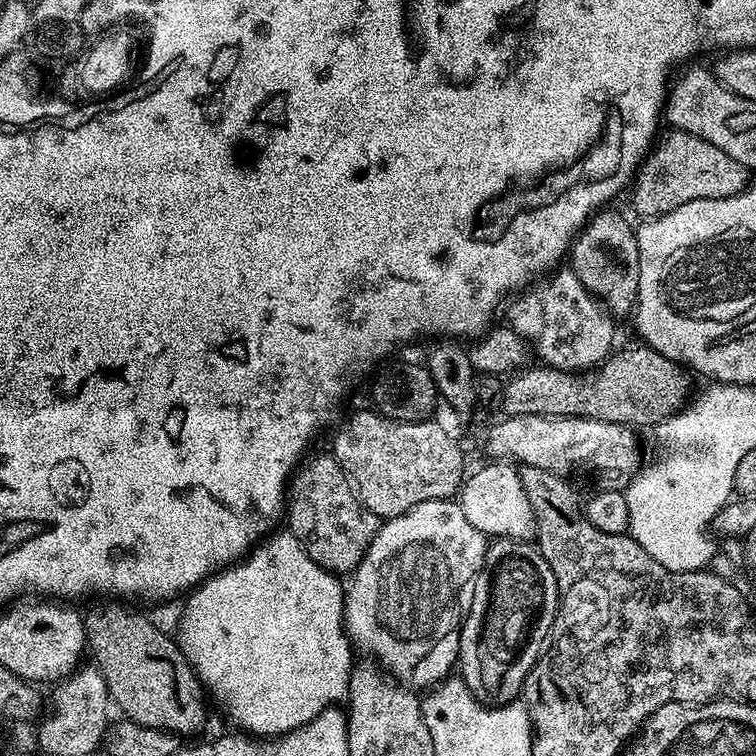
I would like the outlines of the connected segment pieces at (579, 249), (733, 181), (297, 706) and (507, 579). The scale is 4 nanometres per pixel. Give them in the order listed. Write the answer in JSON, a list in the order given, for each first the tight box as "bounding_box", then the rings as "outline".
[{"bounding_box":[570,210,640,318],"outline":[[[601,210],[596,213],[595,216],[589,218],[588,223],[584,225],[579,236],[572,241],[572,247],[570,249],[570,266],[573,271],[578,274],[578,278],[583,282],[597,298],[604,301],[605,308],[612,313],[613,317],[621,318],[633,311],[636,307],[636,299],[638,298],[638,274],[640,273],[640,255],[638,254],[638,242],[636,241],[636,228],[634,224],[631,224],[626,217],[620,212],[608,212],[612,210]]]},{"bounding_box":[630,130,750,218],"outline":[[[672,130],[669,133],[669,136],[661,135],[655,147],[640,161],[634,183],[630,188],[632,204],[644,215],[644,218],[661,216],[674,210],[679,204],[702,198],[730,198],[748,187],[750,170],[746,166],[742,166],[742,162],[734,162],[734,158],[730,158],[730,154],[726,154],[726,150],[718,150],[718,146],[714,146],[714,142],[706,142],[706,138],[698,138],[689,132]]]},{"bounding_box":[178,530,350,738],"outline":[[[290,530],[280,531],[273,531],[267,539],[257,543],[247,555],[237,560],[236,563],[229,564],[227,568],[209,576],[187,597],[189,600],[185,602],[184,613],[180,616],[180,636],[178,635],[184,655],[194,665],[201,681],[211,691],[213,688],[216,692],[225,692],[224,700],[232,707],[233,718],[246,727],[243,729],[254,734],[261,734],[266,738],[274,738],[295,728],[301,728],[303,724],[316,717],[322,709],[331,708],[337,702],[343,701],[348,694],[350,671],[350,661],[348,662],[350,641],[347,632],[344,631],[342,615],[342,584],[340,588],[339,582],[336,581],[339,579],[306,554],[303,544],[293,532]]]},{"bounding_box":[458,536,558,705],"outline":[[[502,536],[489,543],[484,564],[470,585],[471,592],[472,605],[467,605],[466,615],[460,626],[458,676],[477,700],[491,702],[493,705],[506,704],[521,695],[524,680],[540,657],[548,632],[552,629],[558,607],[554,570],[550,570],[550,562],[540,553],[535,543]]]}]

